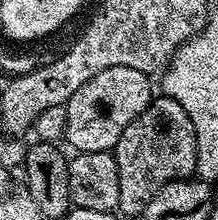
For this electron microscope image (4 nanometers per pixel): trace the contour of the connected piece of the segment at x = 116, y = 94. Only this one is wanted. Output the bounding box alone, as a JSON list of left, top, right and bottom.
[65,66,150,153]

